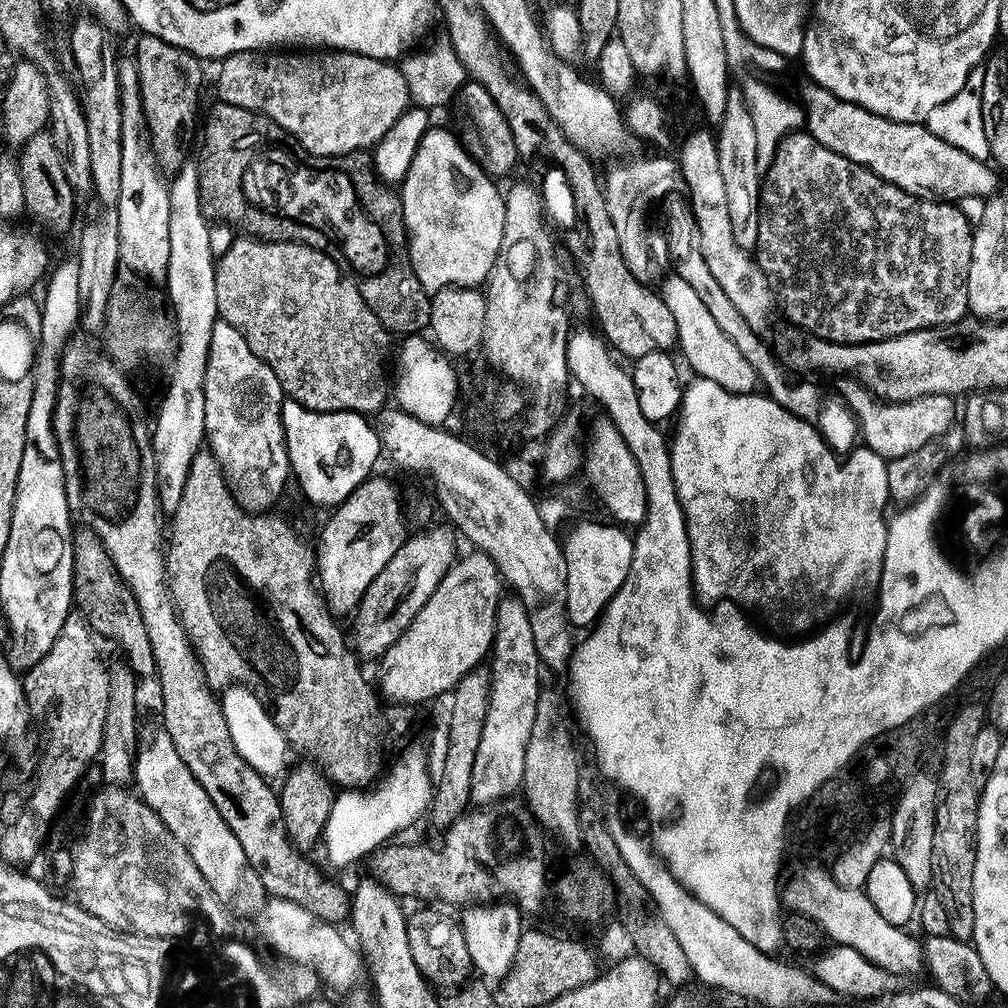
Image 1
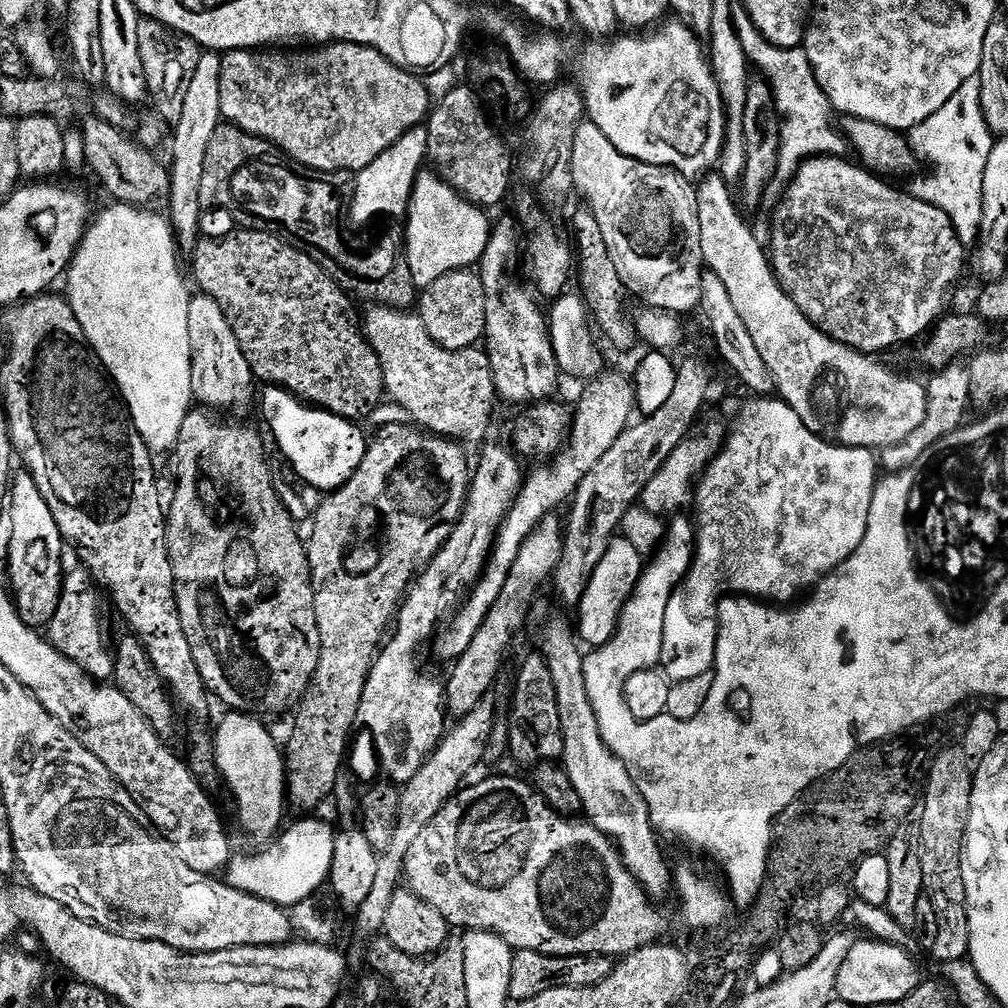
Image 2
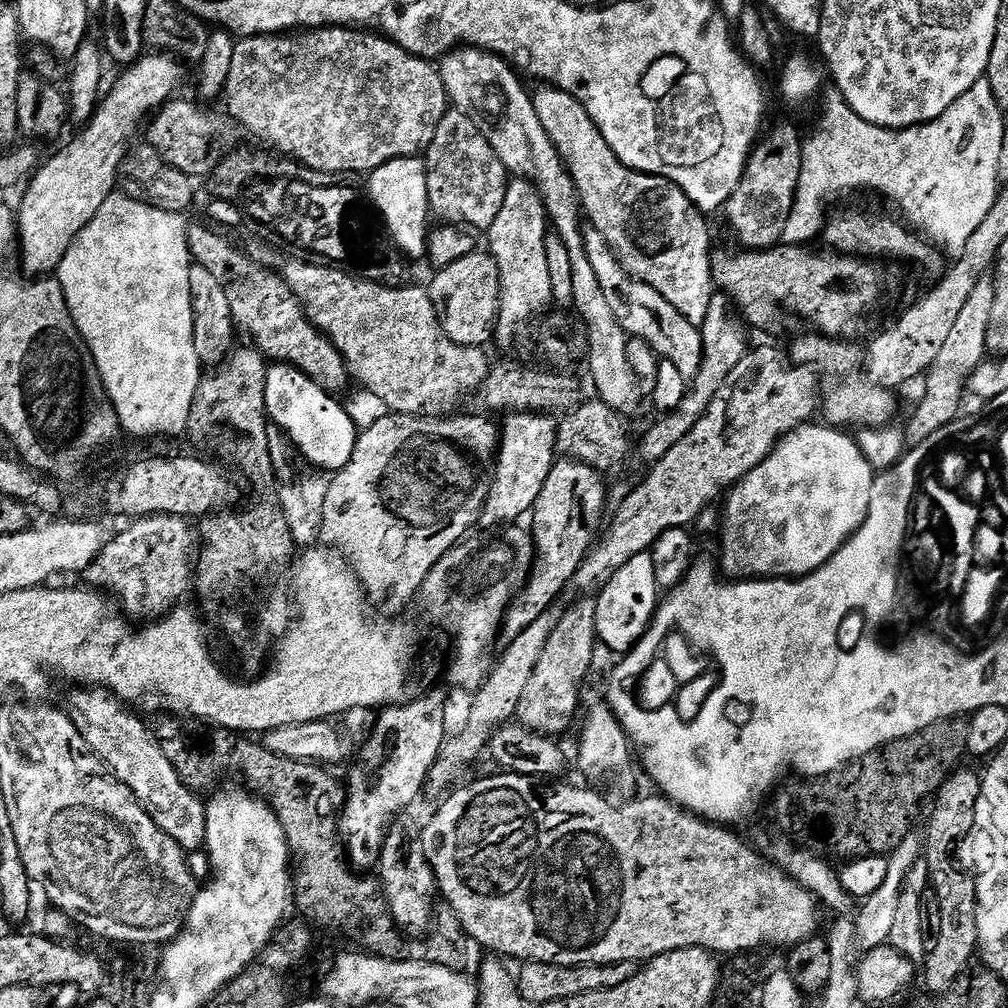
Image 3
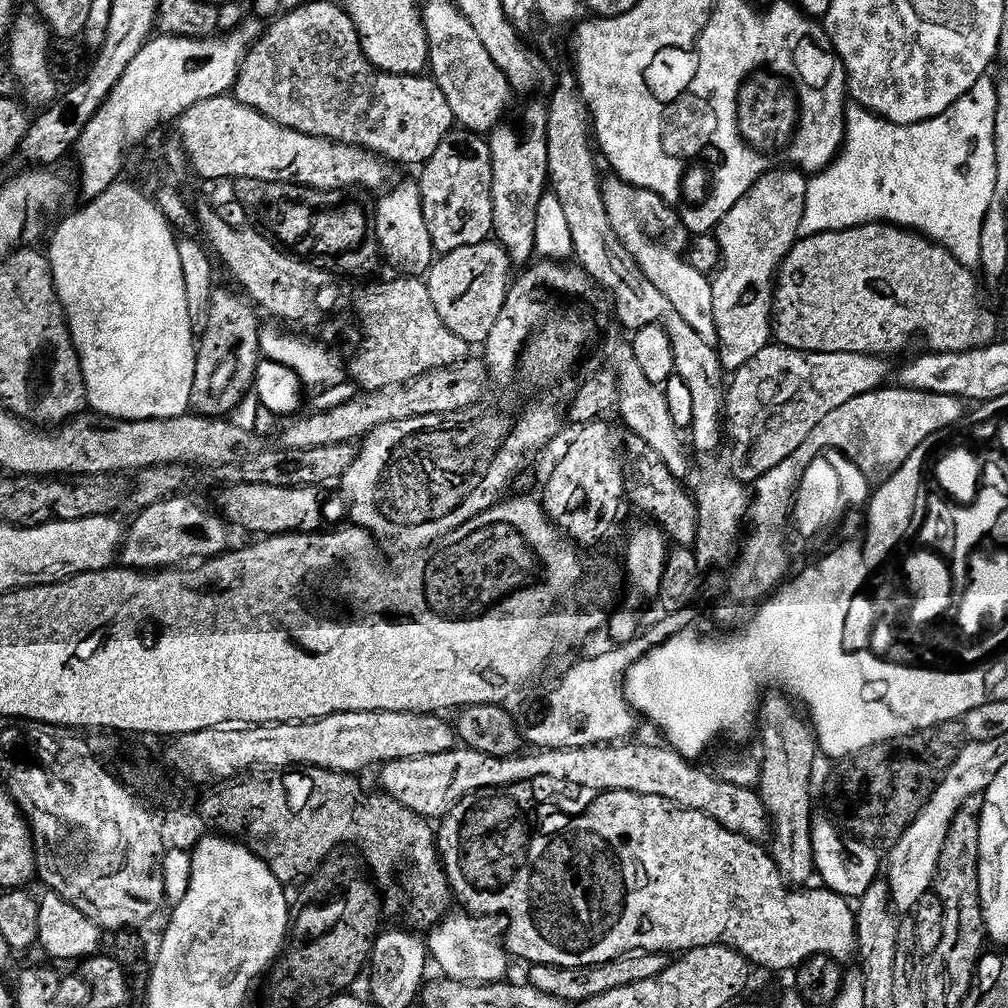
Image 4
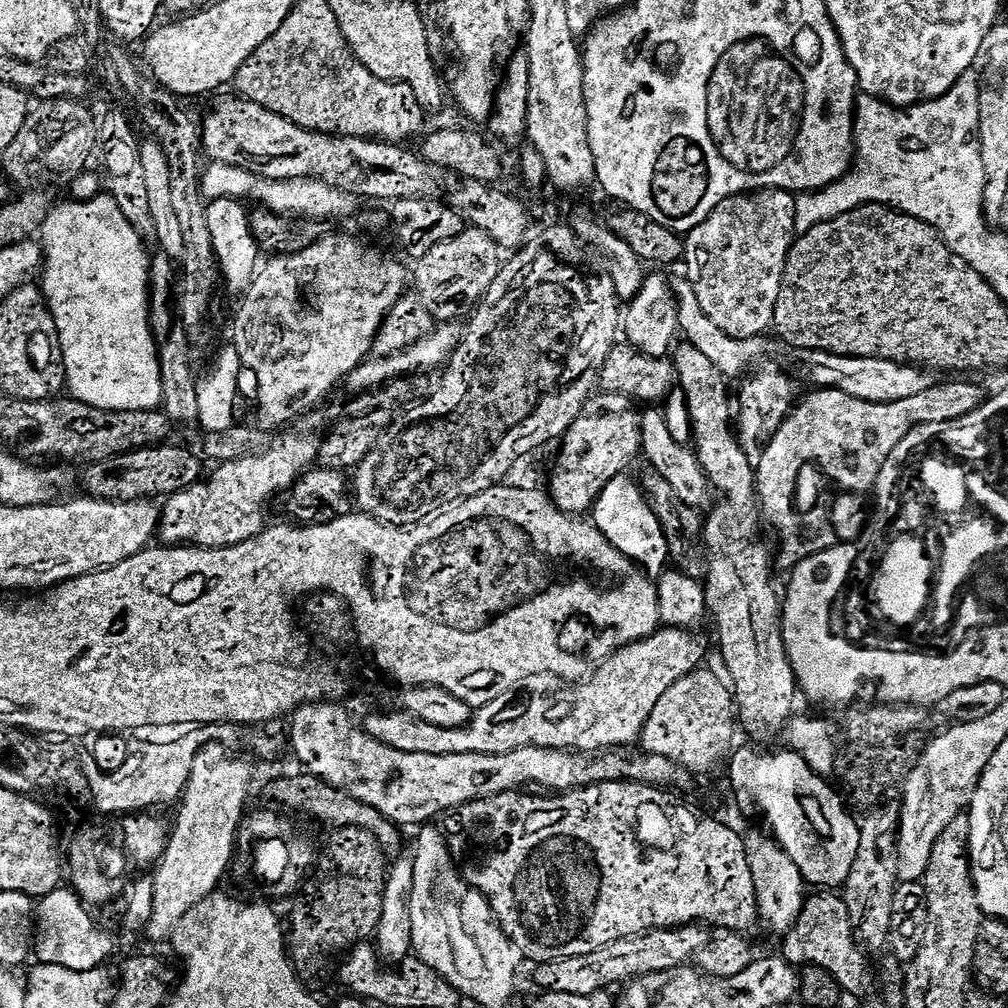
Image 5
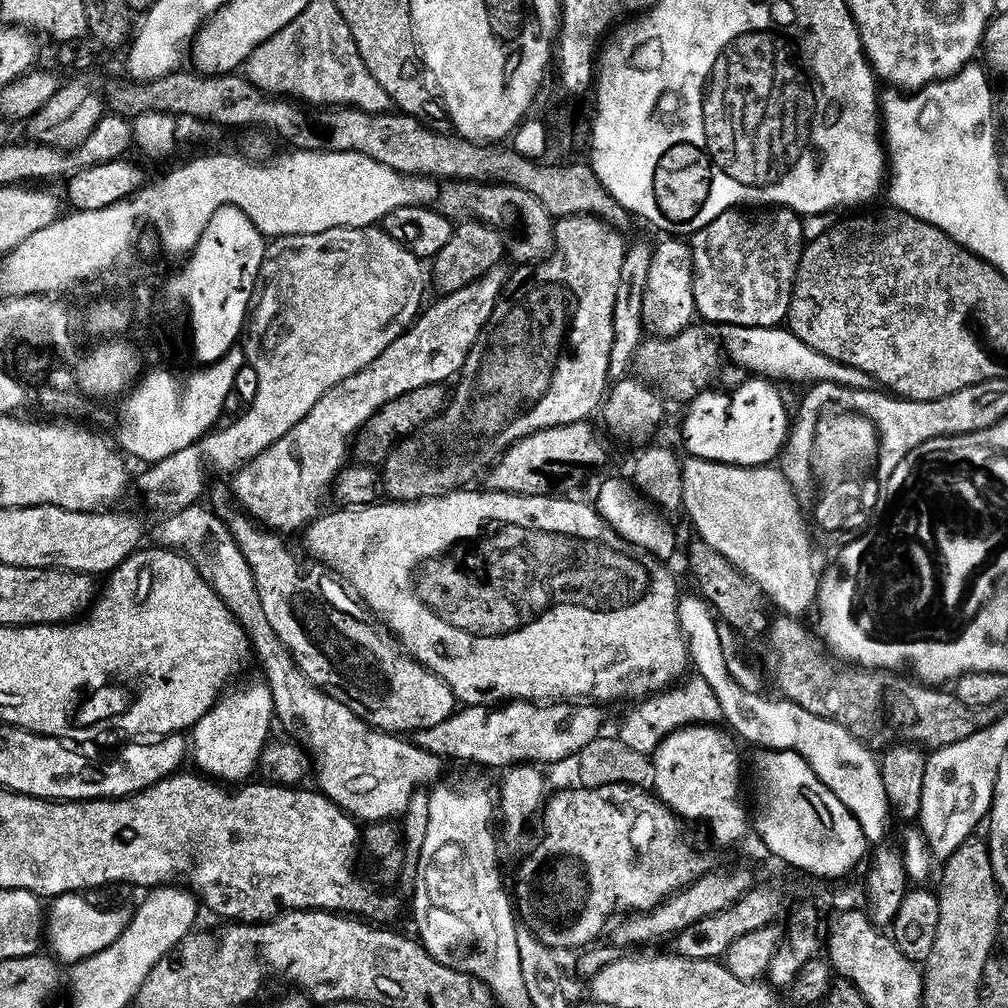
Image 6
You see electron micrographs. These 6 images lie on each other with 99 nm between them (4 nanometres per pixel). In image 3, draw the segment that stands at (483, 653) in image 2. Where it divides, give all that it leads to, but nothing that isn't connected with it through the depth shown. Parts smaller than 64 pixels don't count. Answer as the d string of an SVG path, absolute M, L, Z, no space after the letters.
M567 458L555 461L530 513L532 571L527 583L513 597L504 612L498 632L503 643L507 644L518 638L528 626L557 603L556 598L573 581L577 570L593 547L596 538L594 530L602 518L606 494L601 480L601 475L591 466Z

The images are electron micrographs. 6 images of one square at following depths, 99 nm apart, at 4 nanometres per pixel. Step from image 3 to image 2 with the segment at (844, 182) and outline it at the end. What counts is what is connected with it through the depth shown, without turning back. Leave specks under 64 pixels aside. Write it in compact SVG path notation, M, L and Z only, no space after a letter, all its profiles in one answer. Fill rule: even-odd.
M763 36L762 42L756 44L756 50L760 50L760 54L758 54L760 65L758 62L754 62L754 58L748 58L748 63L772 87L772 93L776 99L776 110L780 113L780 130L788 128L788 132L780 132L780 164L776 167L777 177L781 181L784 179L784 182L791 181L804 162L814 156L847 157L850 152L848 138L838 127L838 120L836 124L837 113L833 109L830 98L826 98L826 94L810 66L810 58L804 53L803 47L779 48ZM969 82L963 88L957 90L954 98L938 110L931 118L911 129L910 143L913 152L921 161L929 160L936 167L936 176L928 176L925 180L916 180L910 187L911 195L917 196L922 202L930 206L938 206L952 220L958 238L966 246L972 246L981 239L984 215L982 214L982 178L986 174L986 162L990 158L990 150L994 143L992 131L986 126L986 118L982 114L980 105L980 85L976 82Z

